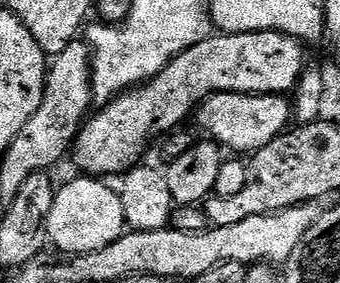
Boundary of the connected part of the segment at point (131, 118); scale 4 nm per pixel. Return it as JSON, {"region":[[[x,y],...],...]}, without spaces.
{"region":[[[229,32],[212,34],[208,40],[202,40],[197,46],[186,48],[169,66],[145,85],[123,92],[110,103],[102,105],[79,129],[73,145],[75,164],[80,173],[91,178],[122,177],[140,163],[147,152],[147,143],[151,136],[162,137],[180,127],[187,115],[194,113],[203,101],[218,92],[240,92],[254,96],[282,96],[291,94],[305,76],[307,52],[303,41],[294,40],[284,32]]]}

